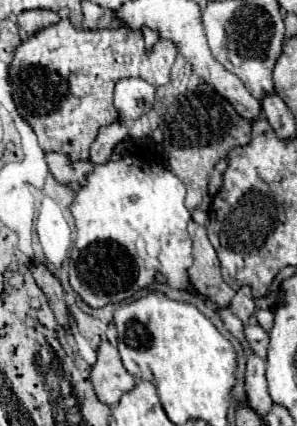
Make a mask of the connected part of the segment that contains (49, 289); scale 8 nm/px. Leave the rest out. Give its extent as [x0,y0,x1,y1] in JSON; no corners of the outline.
[29,261,69,329]

